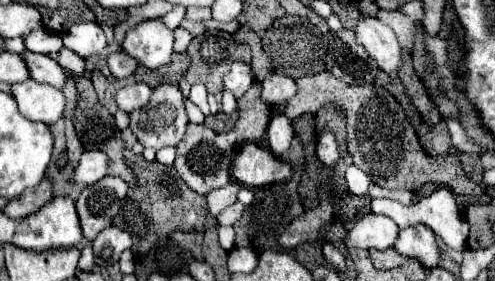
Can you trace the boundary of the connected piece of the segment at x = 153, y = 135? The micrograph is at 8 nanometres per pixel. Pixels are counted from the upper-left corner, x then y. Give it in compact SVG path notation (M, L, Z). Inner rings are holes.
M162 83L158 87L152 89L152 97L148 101L148 105L134 109L128 113L130 115L130 131L136 135L136 139L150 149L162 149L168 145L178 145L186 133L186 125L188 125L188 115L184 109L184 95L180 91L178 85L170 85L170 83Z

